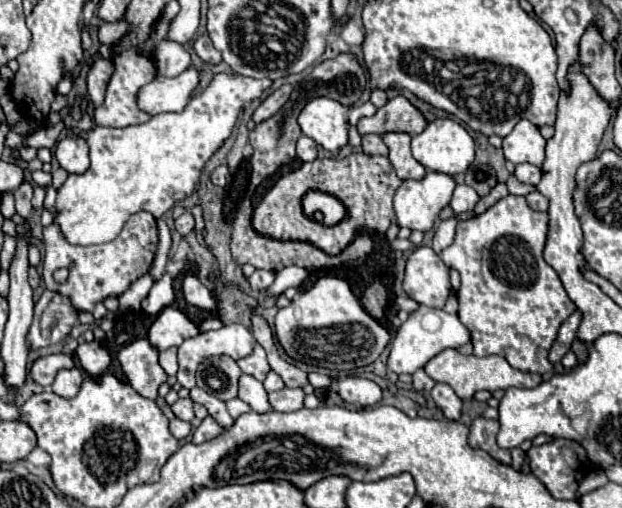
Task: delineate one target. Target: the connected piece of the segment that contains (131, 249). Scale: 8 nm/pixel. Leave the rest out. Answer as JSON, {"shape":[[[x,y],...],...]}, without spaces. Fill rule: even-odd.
{"shape":[[[137,212],[125,222],[123,230],[115,240],[97,246],[73,246],[65,240],[61,228],[57,224],[51,224],[43,230],[43,244],[45,288],[69,298],[71,306],[77,312],[93,312],[97,302],[103,302],[109,296],[121,296],[139,276],[147,274],[157,250],[157,224],[149,212]],[[57,268],[69,270],[69,280],[65,284],[57,284],[53,280],[53,272]]]}

